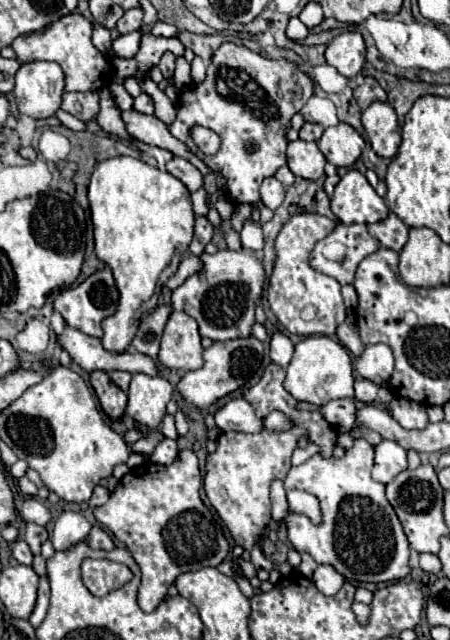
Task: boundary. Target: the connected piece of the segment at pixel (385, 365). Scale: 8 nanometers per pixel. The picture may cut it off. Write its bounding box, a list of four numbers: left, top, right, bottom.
[355,344,393,386]

